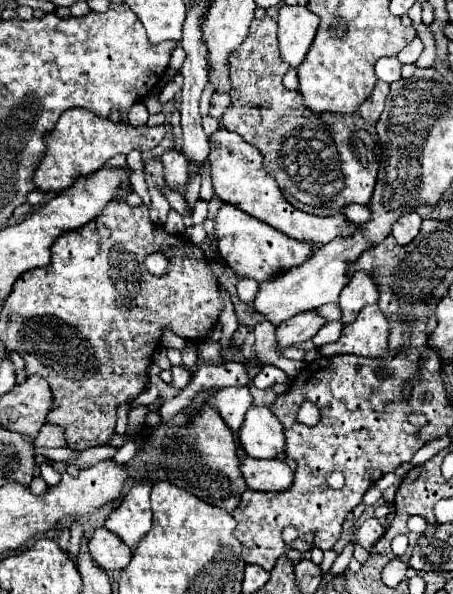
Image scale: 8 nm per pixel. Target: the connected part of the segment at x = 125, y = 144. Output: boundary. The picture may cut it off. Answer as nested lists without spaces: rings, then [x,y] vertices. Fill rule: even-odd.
[[[74,107],[62,113],[60,121],[56,123],[54,131],[46,137],[46,155],[42,157],[36,175],[34,185],[40,191],[62,191],[68,189],[76,179],[88,177],[94,171],[102,169],[108,159],[114,155],[128,155],[130,151],[150,151],[158,147],[158,143],[164,139],[164,125],[158,127],[132,127],[128,123],[114,123],[108,117],[98,117],[88,109]]]

